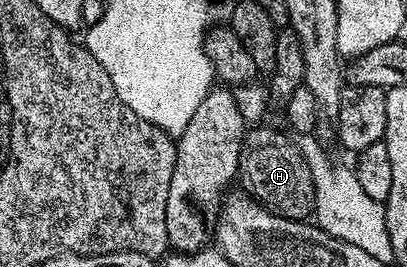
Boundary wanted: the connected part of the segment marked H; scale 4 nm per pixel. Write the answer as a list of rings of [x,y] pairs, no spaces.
[[[263,125],[252,126],[255,128],[252,131],[250,128],[243,136],[238,182],[243,182],[253,198],[274,215],[280,215],[282,219],[310,220],[315,209],[313,173],[309,173],[309,165],[299,152],[298,142],[290,134],[282,135],[271,127],[259,126]]]

